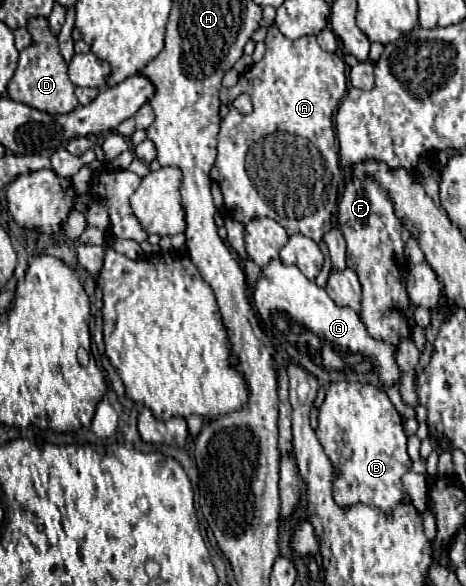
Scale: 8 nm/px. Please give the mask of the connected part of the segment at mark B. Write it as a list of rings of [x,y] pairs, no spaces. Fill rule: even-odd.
[[[350,381],[330,383],[326,391],[326,399],[318,411],[316,435],[318,439],[330,441],[330,443],[324,443],[324,449],[330,461],[340,469],[340,477],[334,481],[334,497],[338,505],[350,507],[356,501],[362,501],[374,507],[380,507],[386,515],[390,515],[392,509],[406,497],[406,491],[400,481],[400,477],[410,467],[410,457],[406,453],[406,433],[402,427],[402,417],[398,415],[396,407],[392,405],[390,397],[384,391],[364,383],[350,383]]]

